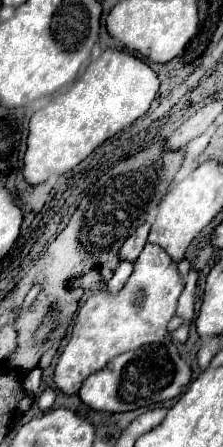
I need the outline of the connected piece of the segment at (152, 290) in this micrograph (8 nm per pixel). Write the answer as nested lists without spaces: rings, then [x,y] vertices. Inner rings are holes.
[[[146,244],[142,254],[138,256],[138,260],[134,262],[132,276],[128,278],[128,282],[124,284],[124,288],[118,294],[110,294],[106,288],[98,290],[80,308],[80,316],[76,318],[76,324],[74,324],[74,330],[72,330],[72,338],[70,338],[68,346],[64,348],[64,352],[60,354],[56,370],[54,370],[54,382],[56,382],[58,390],[62,394],[68,394],[68,396],[78,394],[82,382],[92,372],[104,368],[106,362],[110,362],[112,358],[116,358],[116,356],[120,356],[120,354],[124,354],[128,350],[136,350],[136,344],[148,344],[148,342],[140,342],[140,340],[162,340],[164,342],[168,338],[166,324],[176,314],[176,304],[178,304],[178,298],[180,298],[182,290],[184,290],[184,276],[180,276],[178,268],[176,268],[176,262],[172,262],[172,258],[160,246]],[[138,290],[144,290],[144,294],[146,294],[142,306],[134,306],[134,296],[136,296]]]

